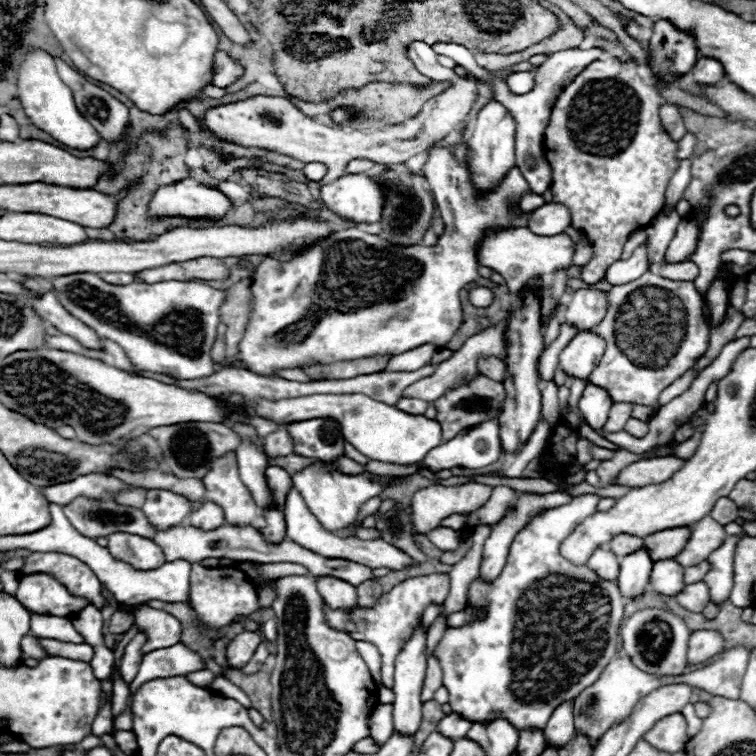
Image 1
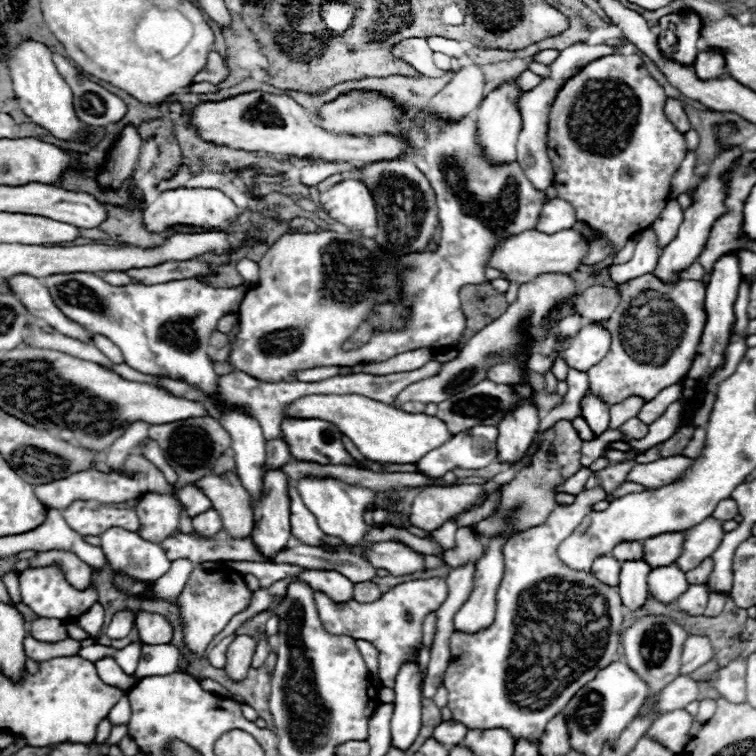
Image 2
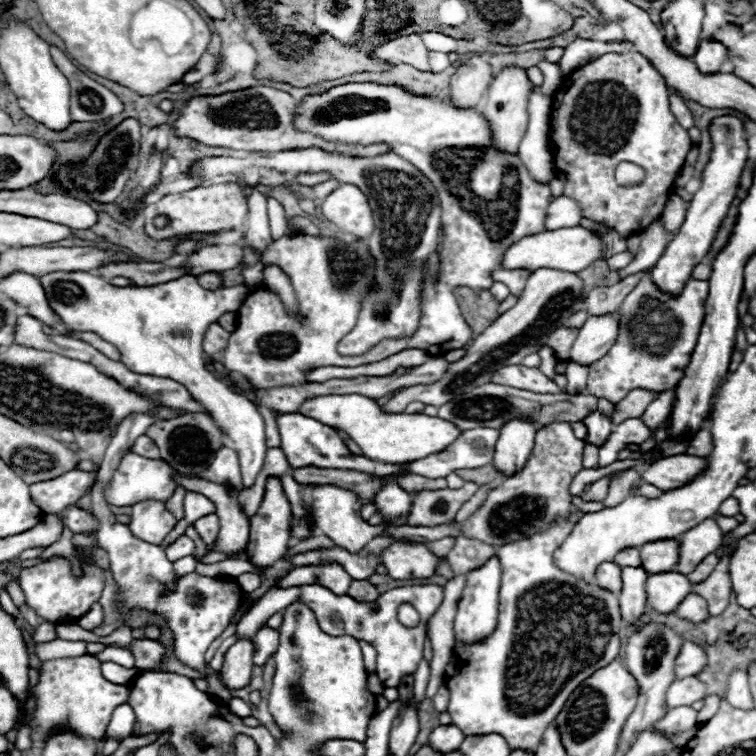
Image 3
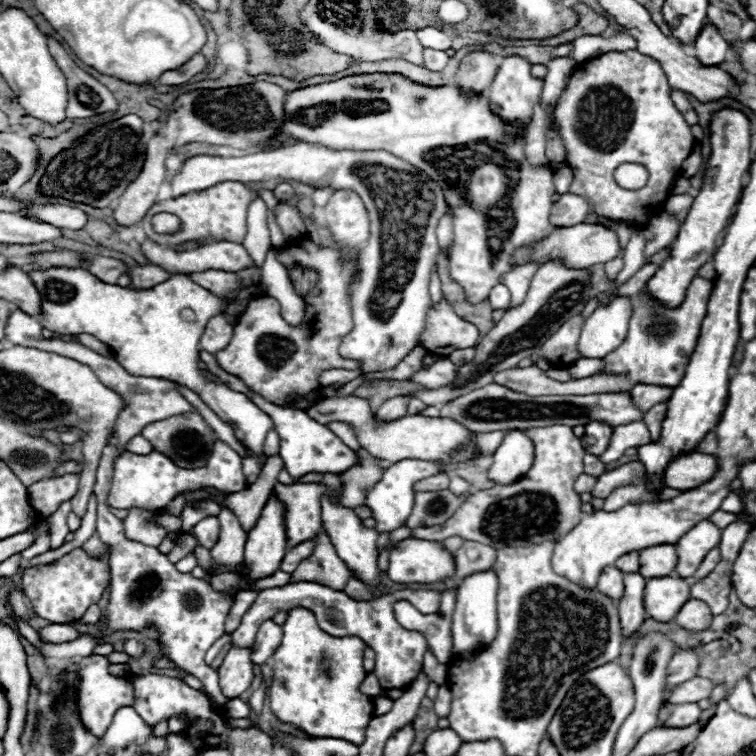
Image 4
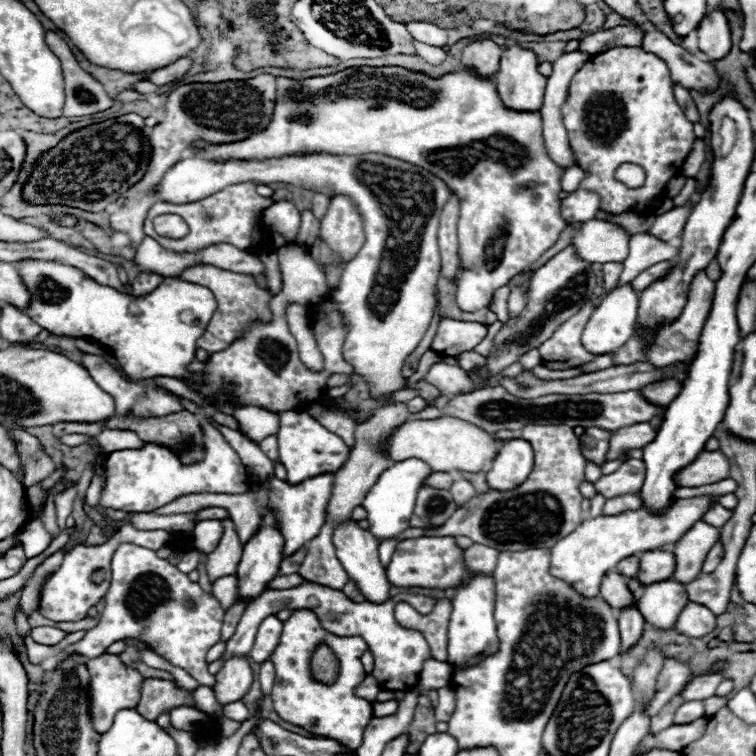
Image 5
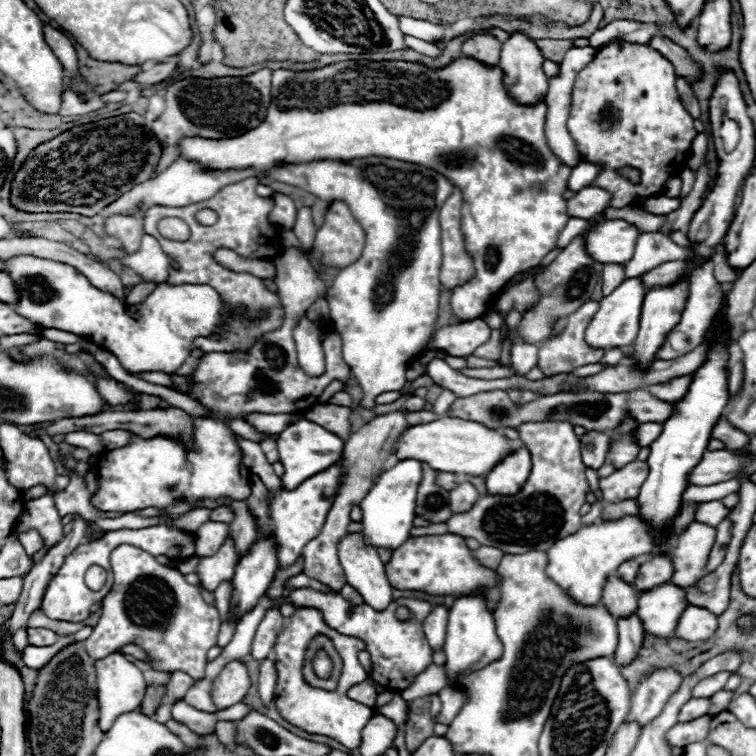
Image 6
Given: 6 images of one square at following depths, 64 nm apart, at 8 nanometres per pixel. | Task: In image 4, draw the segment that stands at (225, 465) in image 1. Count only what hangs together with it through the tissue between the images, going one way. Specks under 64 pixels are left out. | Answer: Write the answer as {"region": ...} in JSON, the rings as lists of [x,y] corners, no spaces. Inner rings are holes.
{"region":[[[222,506],[218,520],[220,520],[220,538],[218,538],[216,546],[210,550],[212,566],[236,568],[244,556],[246,534],[240,528],[238,518],[226,506]]]}

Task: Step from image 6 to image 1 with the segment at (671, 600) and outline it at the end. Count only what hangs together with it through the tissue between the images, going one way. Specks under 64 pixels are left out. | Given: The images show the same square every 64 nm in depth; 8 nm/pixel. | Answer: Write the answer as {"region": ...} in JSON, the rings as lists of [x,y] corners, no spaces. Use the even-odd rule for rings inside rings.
{"region":[[[676,560],[654,562],[654,568],[650,572],[650,584],[662,596],[676,596],[686,586],[684,568],[680,568]]]}

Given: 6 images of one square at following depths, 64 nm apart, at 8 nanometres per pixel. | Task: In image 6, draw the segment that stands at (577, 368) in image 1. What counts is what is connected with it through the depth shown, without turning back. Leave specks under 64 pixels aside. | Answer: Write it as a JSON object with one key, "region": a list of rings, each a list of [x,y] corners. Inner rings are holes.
{"region":[[[642,276],[626,278],[610,296],[600,300],[600,310],[590,320],[586,328],[586,340],[588,344],[596,348],[616,348],[616,346],[632,346],[638,336],[640,326],[640,314],[642,314],[642,302],[648,288],[642,284]]]}

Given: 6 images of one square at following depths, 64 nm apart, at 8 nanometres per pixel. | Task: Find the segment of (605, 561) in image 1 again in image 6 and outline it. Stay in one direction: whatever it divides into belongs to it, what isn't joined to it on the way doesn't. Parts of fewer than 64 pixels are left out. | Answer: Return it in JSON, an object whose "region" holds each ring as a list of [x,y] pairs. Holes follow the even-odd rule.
{"region":[[[610,576],[602,590],[602,604],[614,618],[628,618],[636,614],[636,592],[618,576]]]}

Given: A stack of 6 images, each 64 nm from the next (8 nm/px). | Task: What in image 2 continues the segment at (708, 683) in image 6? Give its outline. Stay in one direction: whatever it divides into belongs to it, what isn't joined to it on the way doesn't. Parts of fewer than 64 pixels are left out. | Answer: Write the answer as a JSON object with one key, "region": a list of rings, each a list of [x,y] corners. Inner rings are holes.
{"region":[[[678,676],[676,680],[672,680],[672,684],[668,684],[668,688],[664,688],[664,692],[660,692],[658,708],[660,712],[672,712],[676,708],[686,708],[690,702],[698,698],[698,694],[700,690],[698,690],[696,680],[692,680],[690,676]]]}

